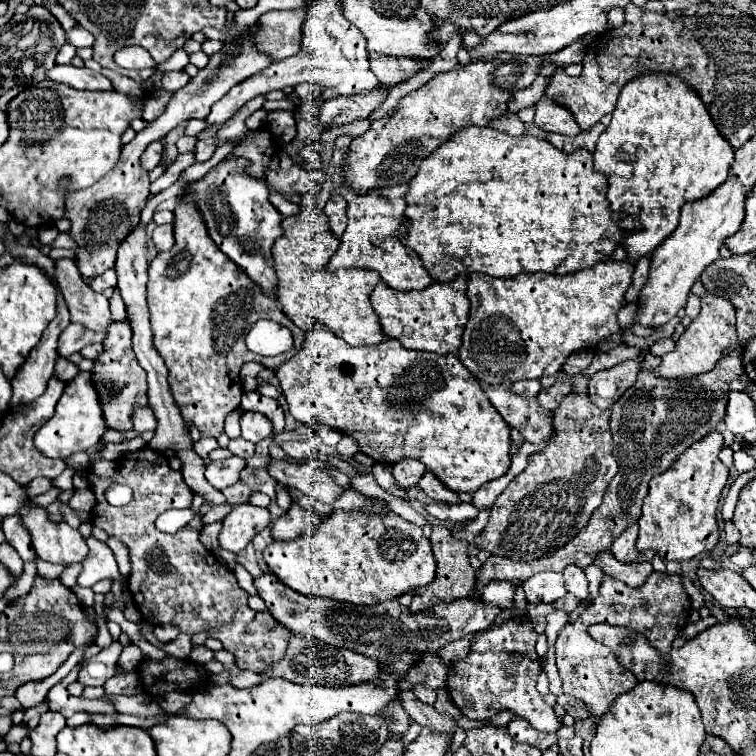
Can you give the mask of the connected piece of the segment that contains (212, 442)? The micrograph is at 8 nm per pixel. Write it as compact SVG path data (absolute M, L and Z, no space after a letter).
M201 438L195 445L194 450L203 458L204 464L207 467L211 460L209 459L209 453L218 447L217 439L215 438Z

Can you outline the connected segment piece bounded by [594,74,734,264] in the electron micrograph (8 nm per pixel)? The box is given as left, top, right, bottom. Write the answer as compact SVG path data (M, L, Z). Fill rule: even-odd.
M642 74L640 78L628 82L620 92L618 106L612 114L612 124L598 138L594 150L594 170L602 172L608 178L608 200L614 212L628 214L626 220L620 220L622 230L634 232L626 234L620 246L628 254L628 262L636 264L642 256L654 252L656 246L668 238L676 226L680 208L686 202L696 202L716 190L726 178L730 164L734 162L734 150L720 138L708 110L694 90L688 90L678 78L668 78L668 74Z

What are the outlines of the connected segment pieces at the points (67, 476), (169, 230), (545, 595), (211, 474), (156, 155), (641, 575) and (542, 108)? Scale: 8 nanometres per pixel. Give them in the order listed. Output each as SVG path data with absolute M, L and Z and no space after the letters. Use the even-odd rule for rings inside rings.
M66 468L60 476L56 476L56 478L52 480L52 488L58 488L58 490L62 490L62 492L74 490L74 486L72 486L72 476L74 476L74 470L72 470L72 468Z
M164 224L164 226L156 226L152 240L158 248L158 252L164 252L168 248L174 246L174 226L172 224Z
M558 572L534 574L522 584L522 588L528 604L552 604L566 594L562 574Z
M237 456L220 460L220 462L212 462L208 466L208 482L212 482L216 490L224 490L240 480L240 472L244 466L246 462Z
M152 142L146 148L146 152L142 154L142 166L146 170L152 170L152 168L156 168L160 164L160 160L162 160L162 144L160 142Z
M600 554L600 558L596 558L596 562L608 576L624 582L630 588L640 588L646 578L654 572L650 562L642 562L636 566L624 566L622 562L616 562L616 558L612 558L612 554Z
M546 96L536 104L534 124L544 132L556 132L556 134L564 134L564 136L580 134L580 126L576 126L570 110L564 110L562 106L556 106Z

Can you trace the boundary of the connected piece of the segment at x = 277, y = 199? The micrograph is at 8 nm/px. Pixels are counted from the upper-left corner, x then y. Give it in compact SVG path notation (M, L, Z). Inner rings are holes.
M270 191L269 200L284 218L296 215L300 210L298 205L293 205L290 201L280 196L280 194L273 193L273 191Z

